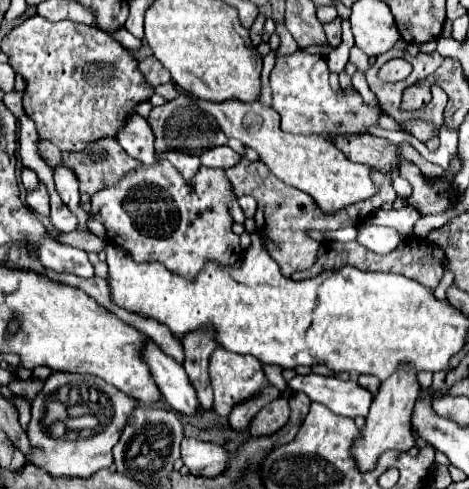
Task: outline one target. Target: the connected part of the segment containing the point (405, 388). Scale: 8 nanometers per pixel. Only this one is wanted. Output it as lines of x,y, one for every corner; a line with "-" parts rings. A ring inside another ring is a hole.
395,372
393,376
389,376
389,380
381,382
379,394
373,400
369,414
365,418
365,428
359,430
359,436
353,440
351,446
351,454
355,460
355,466
359,472
369,472
375,468
379,456
385,450
399,450
399,452
407,452
411,450
413,444
413,436
411,436
411,412
413,412
413,404
419,396
419,384
415,376
405,376
405,372

